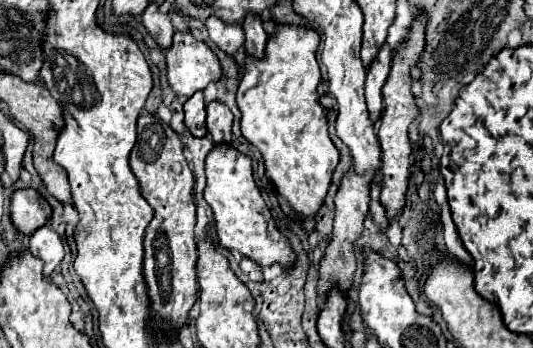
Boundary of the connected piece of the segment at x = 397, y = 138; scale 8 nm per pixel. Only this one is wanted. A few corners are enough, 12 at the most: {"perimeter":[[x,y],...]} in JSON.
{"perimeter":[[426,19],[412,23],[382,87],[380,201],[402,213],[418,115],[410,67],[424,49]]}

